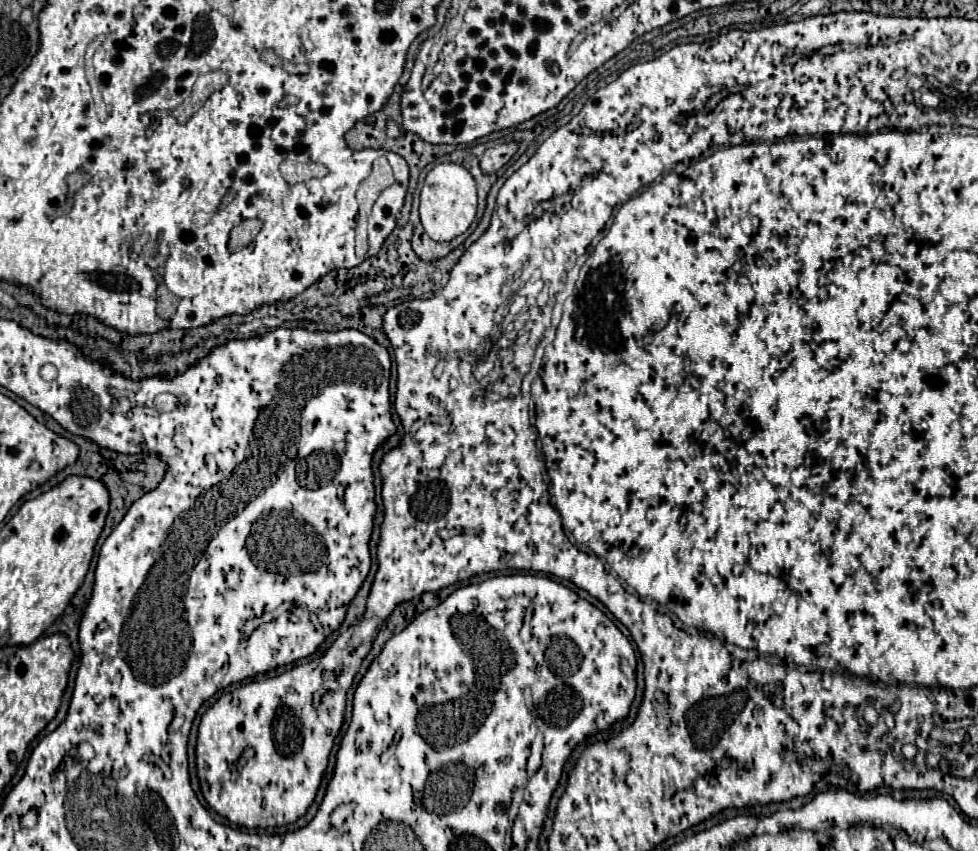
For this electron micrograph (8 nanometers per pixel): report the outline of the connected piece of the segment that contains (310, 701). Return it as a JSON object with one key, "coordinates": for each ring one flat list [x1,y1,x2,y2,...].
{"coordinates":[[354,629,342,633,332,647,314,661,296,665,276,677,246,683,224,693,202,717,196,745,196,769,204,799,208,805,240,827,284,827,300,819,314,803,334,739,344,723,346,695,352,687,362,659,370,651,370,641,352,649]]}

